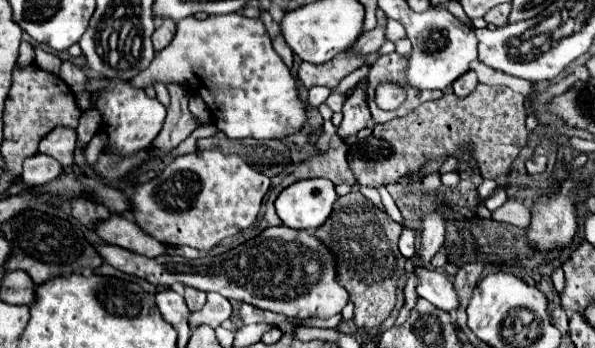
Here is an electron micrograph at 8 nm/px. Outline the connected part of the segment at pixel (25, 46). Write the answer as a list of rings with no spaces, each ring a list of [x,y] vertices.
[[[22,43],[20,45],[20,55],[18,55],[18,61],[16,61],[16,67],[28,67],[34,63],[34,49],[30,43]]]

